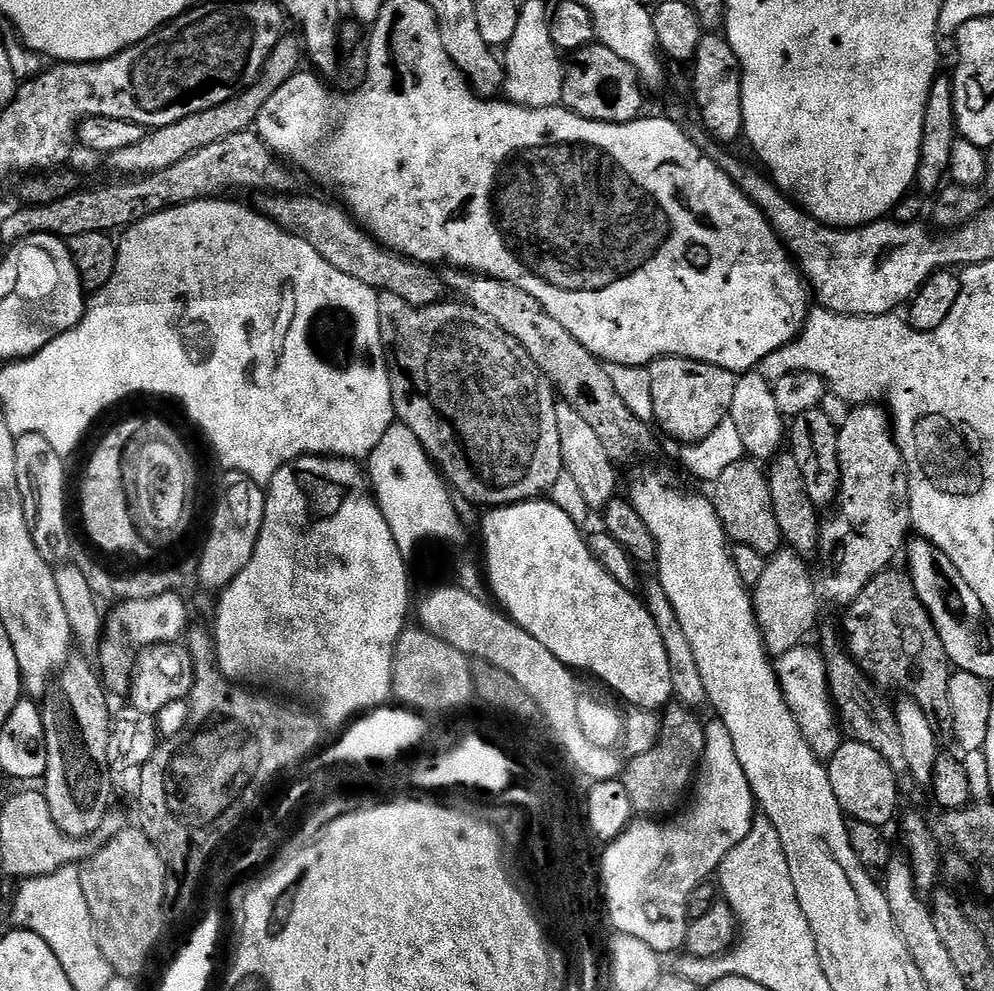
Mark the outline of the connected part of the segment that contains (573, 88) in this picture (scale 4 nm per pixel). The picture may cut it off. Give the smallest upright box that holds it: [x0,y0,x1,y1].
[561,42,643,124]

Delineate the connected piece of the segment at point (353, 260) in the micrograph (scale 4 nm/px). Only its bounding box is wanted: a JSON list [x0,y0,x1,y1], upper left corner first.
[254,194,446,308]

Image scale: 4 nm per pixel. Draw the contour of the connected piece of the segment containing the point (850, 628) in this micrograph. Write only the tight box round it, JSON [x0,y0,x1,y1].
[842,570,953,734]

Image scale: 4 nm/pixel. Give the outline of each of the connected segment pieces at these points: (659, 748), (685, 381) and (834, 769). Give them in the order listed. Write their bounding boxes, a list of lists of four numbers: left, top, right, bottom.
[[620,702,706,817],[647,356,737,445],[826,739,902,829]]

